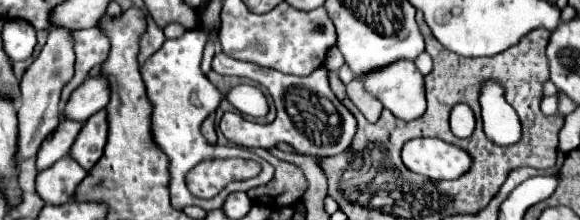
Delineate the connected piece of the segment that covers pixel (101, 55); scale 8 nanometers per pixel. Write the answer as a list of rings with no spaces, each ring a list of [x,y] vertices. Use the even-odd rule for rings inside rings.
[[[101,27],[75,31],[75,55],[77,55],[75,77],[63,87],[63,93],[61,93],[63,103],[89,77],[89,71],[95,65],[101,65],[109,57],[109,49],[111,49],[109,37],[105,35],[105,31]]]

